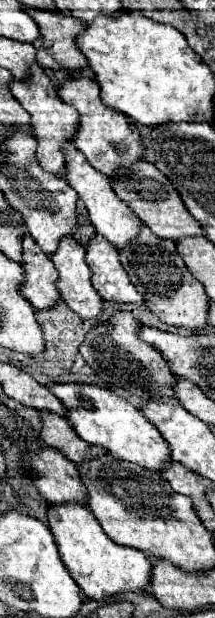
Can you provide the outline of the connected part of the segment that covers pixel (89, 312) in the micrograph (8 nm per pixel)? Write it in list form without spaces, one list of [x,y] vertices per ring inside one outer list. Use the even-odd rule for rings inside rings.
[[[62,237],[60,239],[60,245],[58,249],[50,255],[56,271],[58,271],[58,281],[56,281],[56,287],[62,295],[62,301],[72,309],[76,311],[80,317],[84,319],[98,319],[102,315],[102,297],[96,293],[96,289],[92,287],[90,283],[90,269],[84,261],[84,247],[72,237]]]

